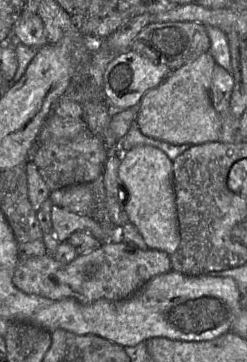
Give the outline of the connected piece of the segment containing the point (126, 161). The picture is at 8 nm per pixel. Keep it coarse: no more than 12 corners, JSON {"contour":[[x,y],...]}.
{"contour":[[140,145],[118,169],[149,249],[180,244],[172,160]]}

